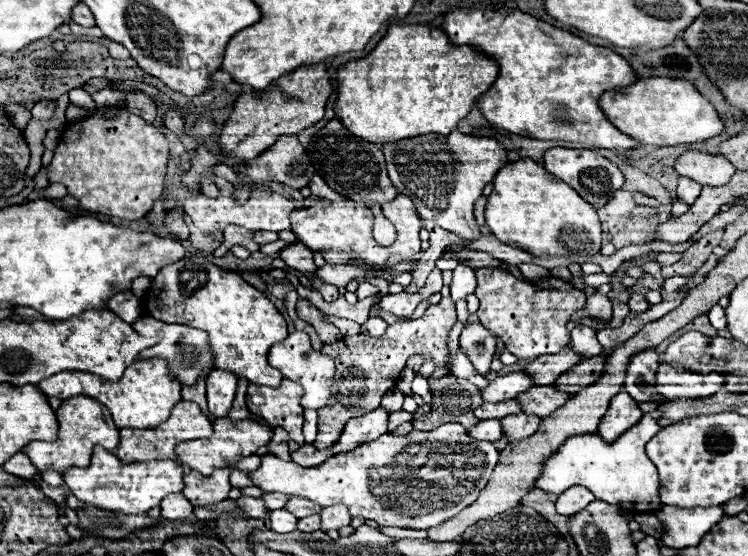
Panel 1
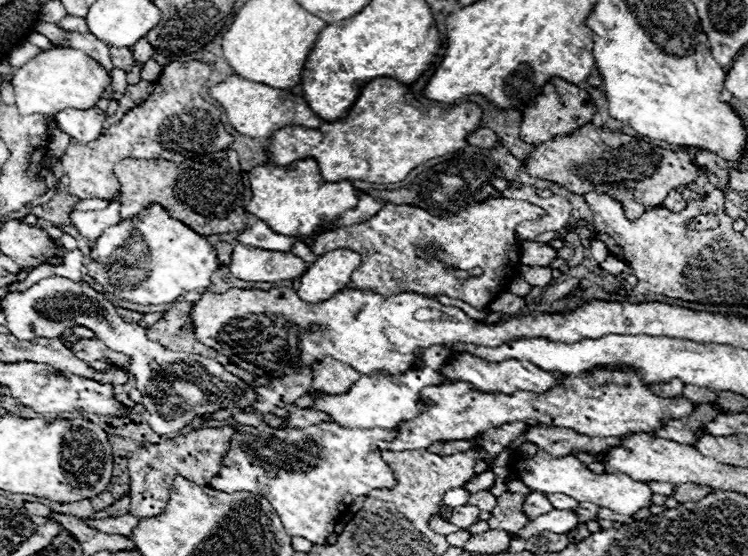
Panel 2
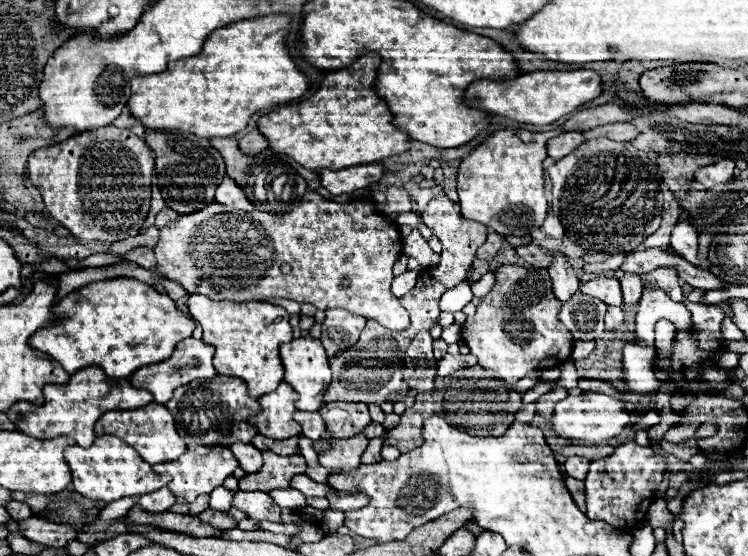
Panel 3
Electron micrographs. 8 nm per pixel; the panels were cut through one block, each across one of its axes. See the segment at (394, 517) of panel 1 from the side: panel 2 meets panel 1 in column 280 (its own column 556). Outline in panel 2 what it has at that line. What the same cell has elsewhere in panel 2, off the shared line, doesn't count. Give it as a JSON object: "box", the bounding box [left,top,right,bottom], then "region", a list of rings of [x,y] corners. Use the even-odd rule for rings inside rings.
{"box":[510,450,652,516],"region":[[[538,450],[534,456],[516,460],[516,464],[512,464],[510,470],[532,492],[566,494],[566,496],[576,498],[578,502],[592,502],[600,508],[608,508],[608,510],[612,510],[616,514],[624,514],[624,516],[632,516],[636,510],[650,506],[650,498],[652,498],[650,486],[644,482],[632,480],[628,474],[622,474],[622,472],[594,474],[588,470],[588,466],[584,462],[580,462],[574,456],[566,456],[566,458],[556,460],[556,458],[550,458],[544,450]]]}

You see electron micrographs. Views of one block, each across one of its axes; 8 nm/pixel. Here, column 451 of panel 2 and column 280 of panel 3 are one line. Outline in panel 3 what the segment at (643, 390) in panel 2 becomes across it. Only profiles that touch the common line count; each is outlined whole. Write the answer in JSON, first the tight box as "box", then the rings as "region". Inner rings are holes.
{"box":[248,382,300,440],"region":[[[282,382],[272,394],[260,396],[258,402],[262,406],[262,412],[248,418],[248,422],[256,426],[262,436],[286,440],[300,434],[300,424],[292,418],[292,414],[296,412],[296,392],[286,382]]]}

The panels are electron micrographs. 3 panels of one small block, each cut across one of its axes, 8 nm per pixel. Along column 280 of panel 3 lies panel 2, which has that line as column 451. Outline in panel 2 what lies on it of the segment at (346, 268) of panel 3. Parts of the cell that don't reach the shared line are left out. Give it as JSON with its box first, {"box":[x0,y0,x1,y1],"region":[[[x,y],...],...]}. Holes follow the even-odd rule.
{"box":[310,198,544,310],"region":[[[490,198],[482,204],[472,204],[460,214],[448,218],[436,218],[416,206],[384,206],[376,218],[346,226],[344,230],[318,234],[310,242],[310,250],[322,256],[336,248],[350,248],[362,256],[360,266],[353,272],[351,283],[360,290],[372,290],[380,294],[416,292],[424,296],[448,296],[462,300],[478,310],[496,300],[504,288],[508,288],[520,268],[520,240],[516,238],[516,226],[524,220],[538,220],[544,210],[524,200]],[[446,268],[472,270],[480,268],[480,276],[456,278]]]}

